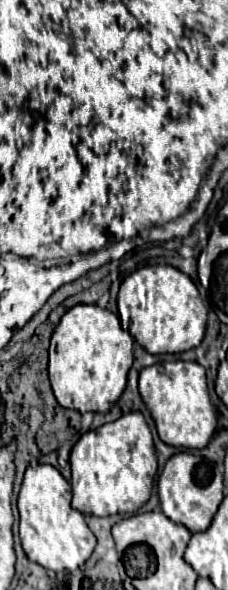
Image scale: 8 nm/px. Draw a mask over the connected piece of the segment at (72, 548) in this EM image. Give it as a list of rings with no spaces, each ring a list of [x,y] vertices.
[[[50,464],[28,466],[24,472],[22,490],[18,496],[20,510],[20,540],[28,560],[44,566],[46,570],[74,570],[80,568],[92,554],[96,538],[78,510],[70,508],[70,484]]]

